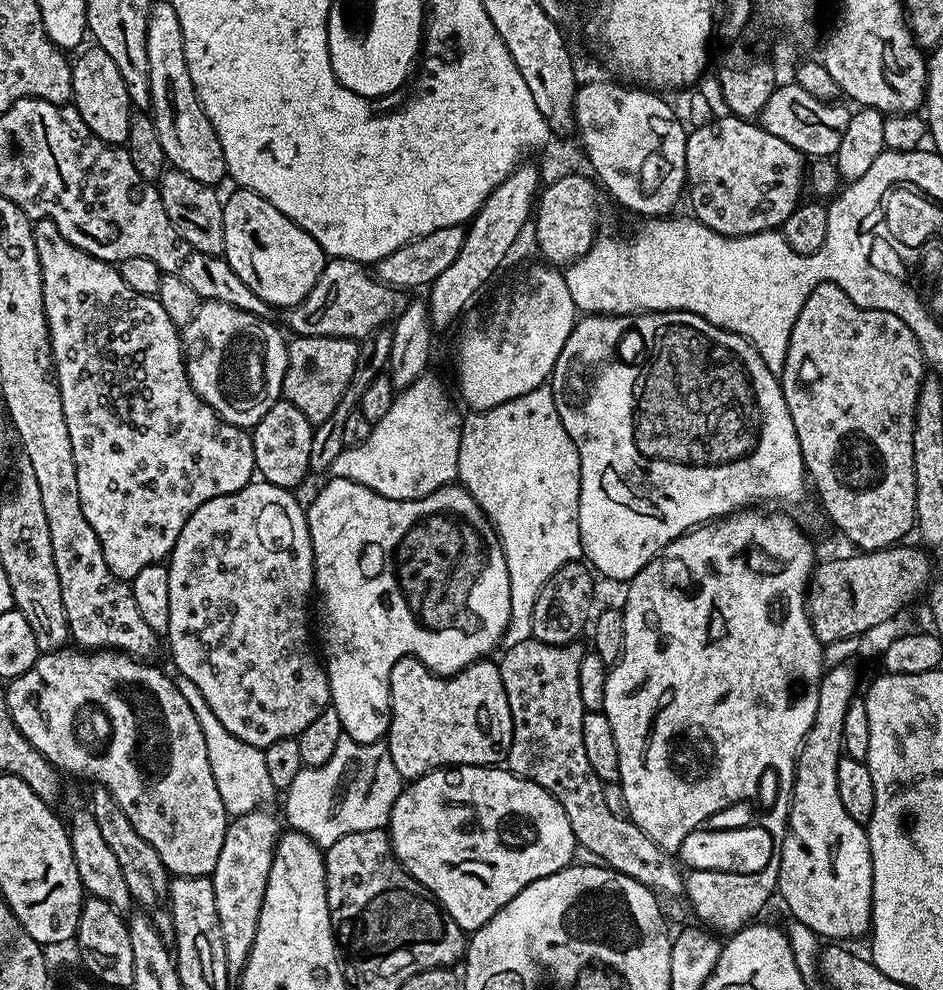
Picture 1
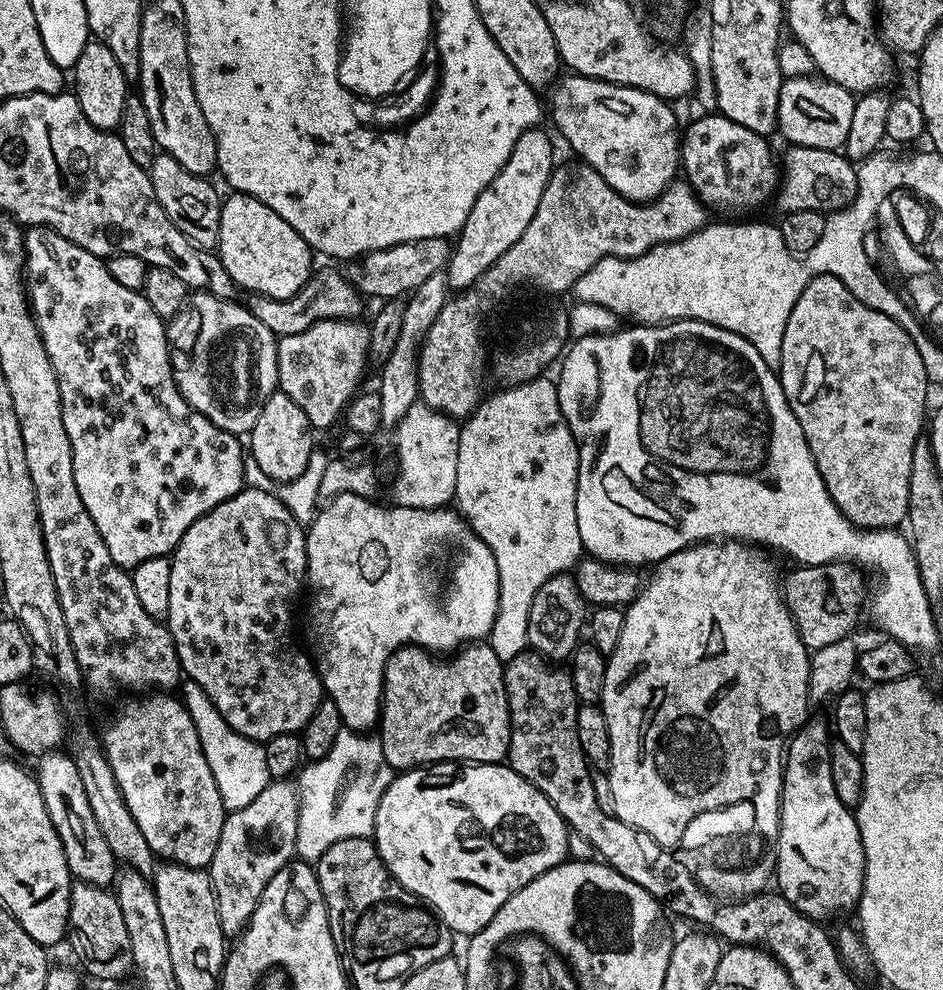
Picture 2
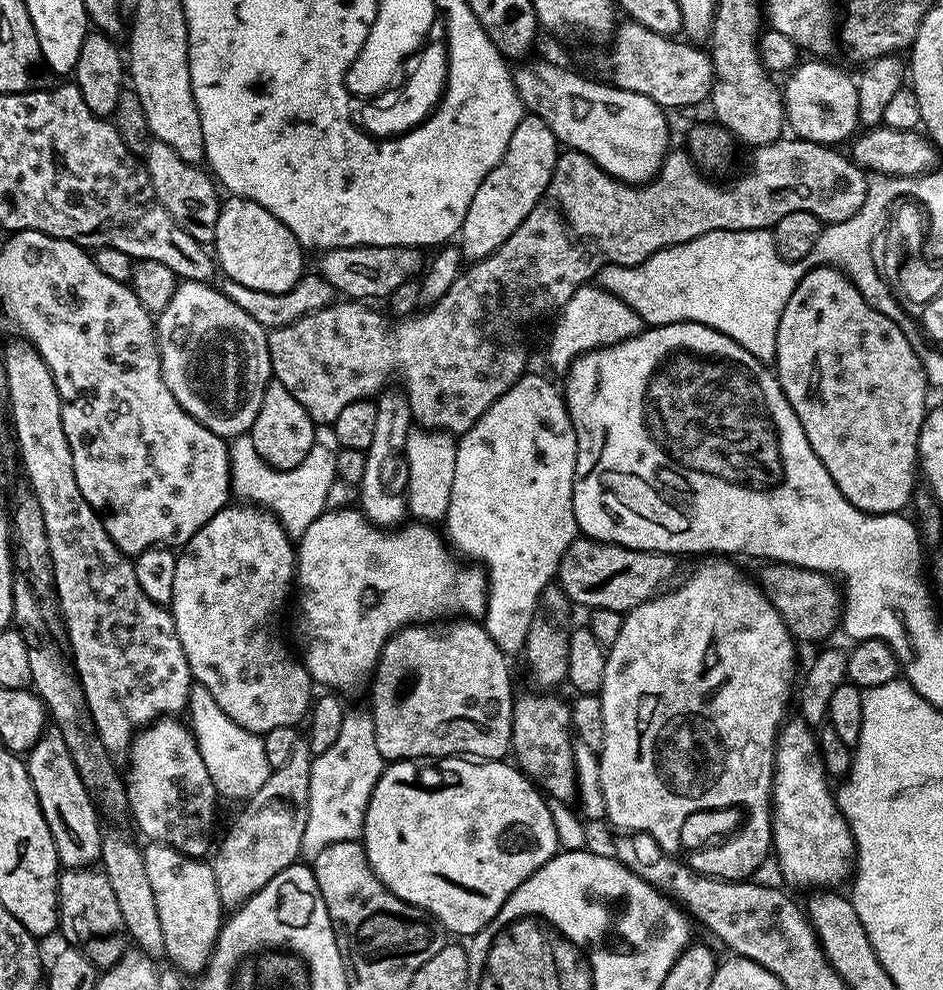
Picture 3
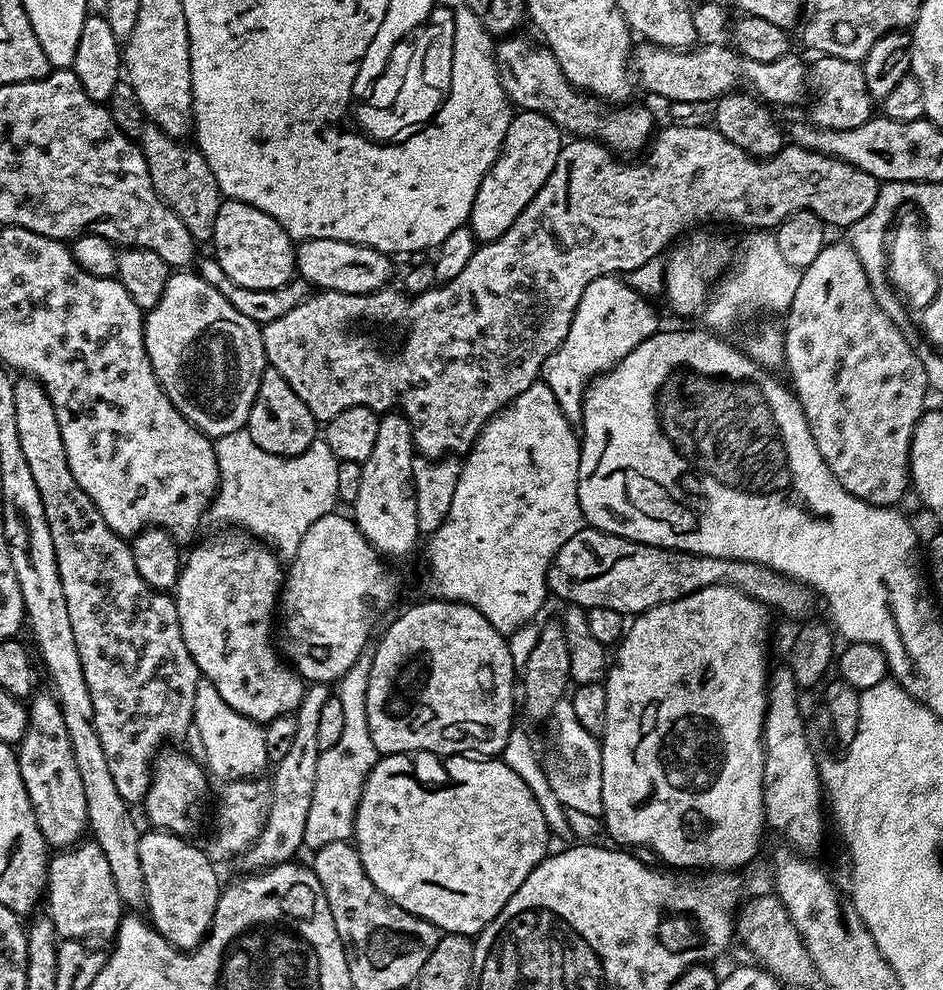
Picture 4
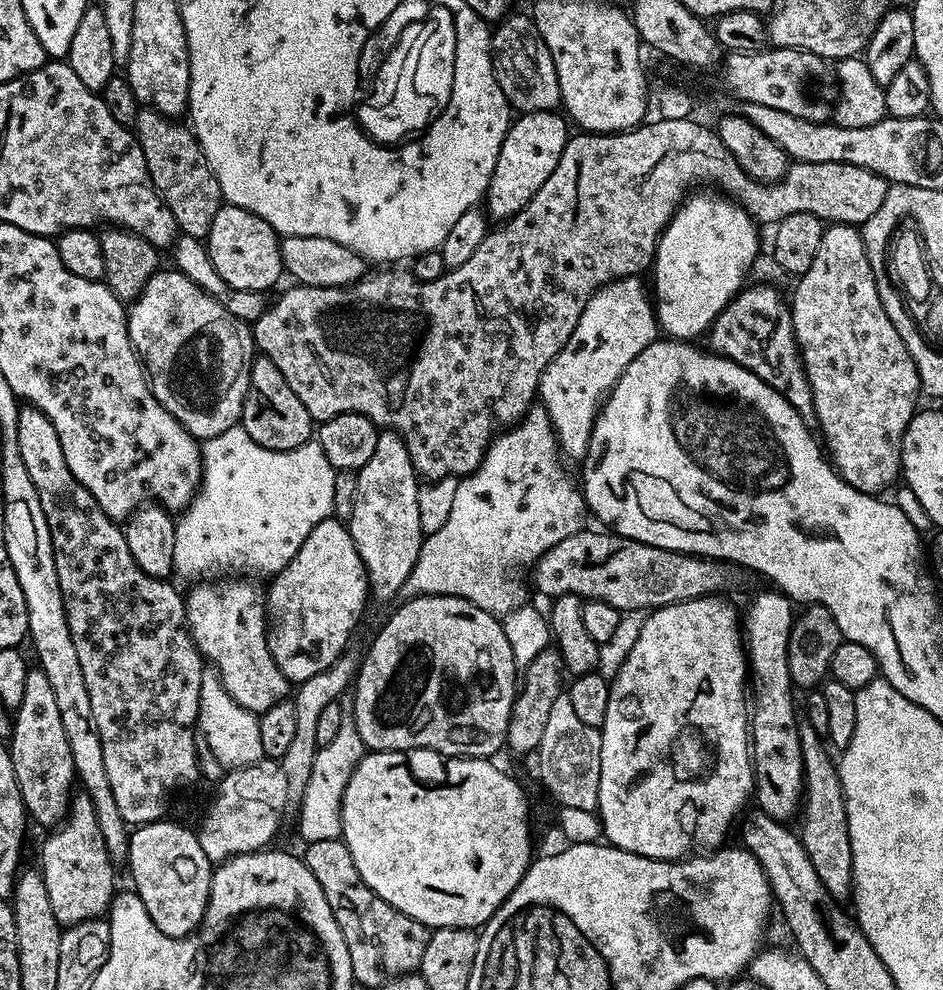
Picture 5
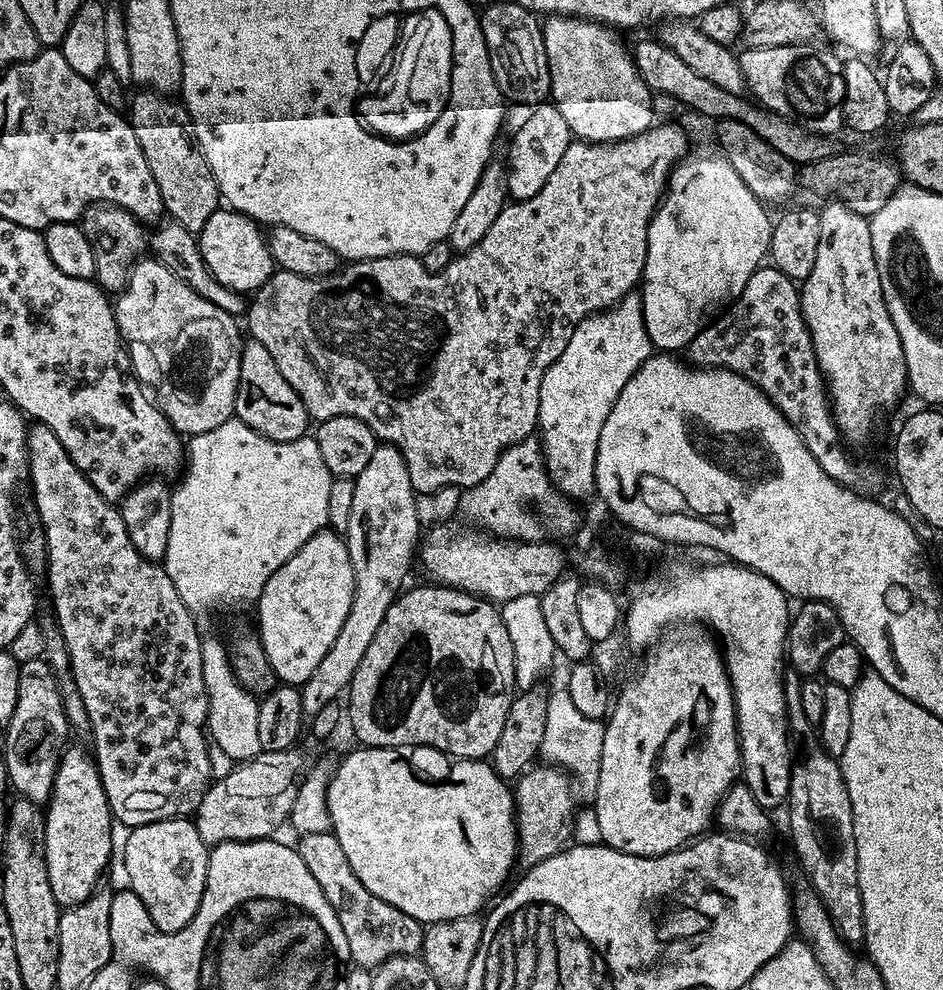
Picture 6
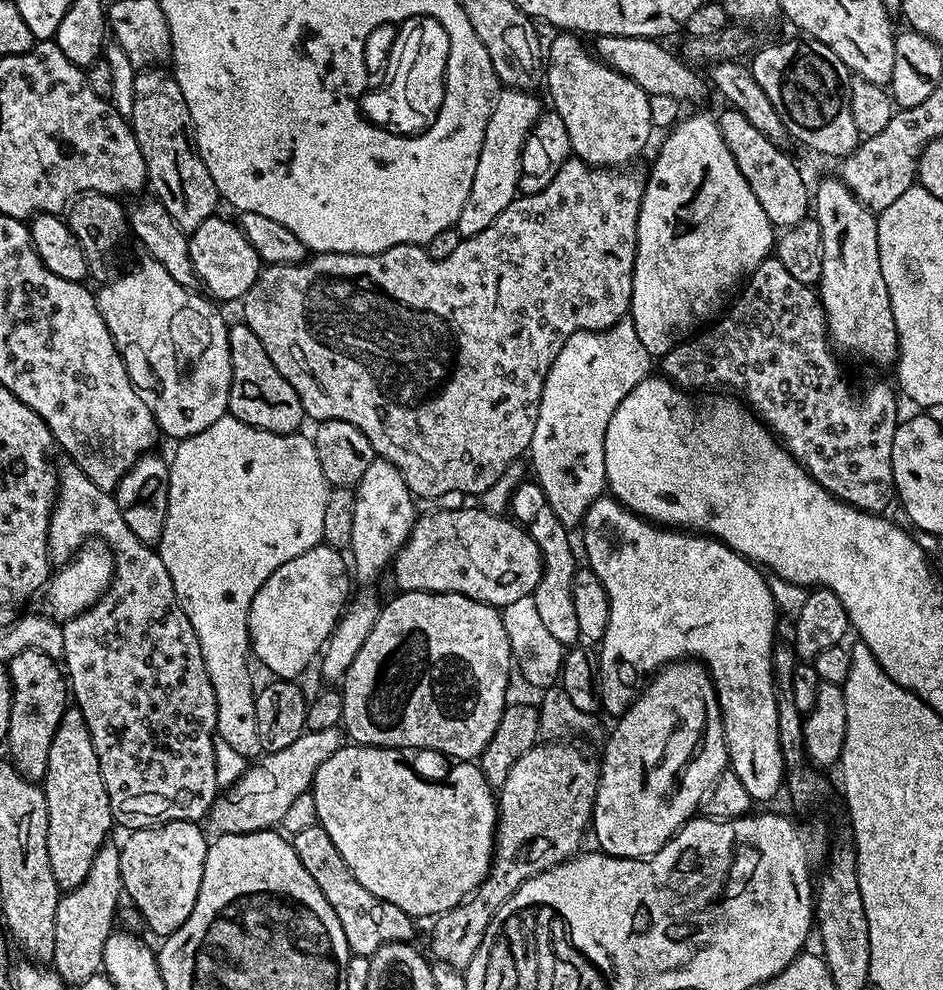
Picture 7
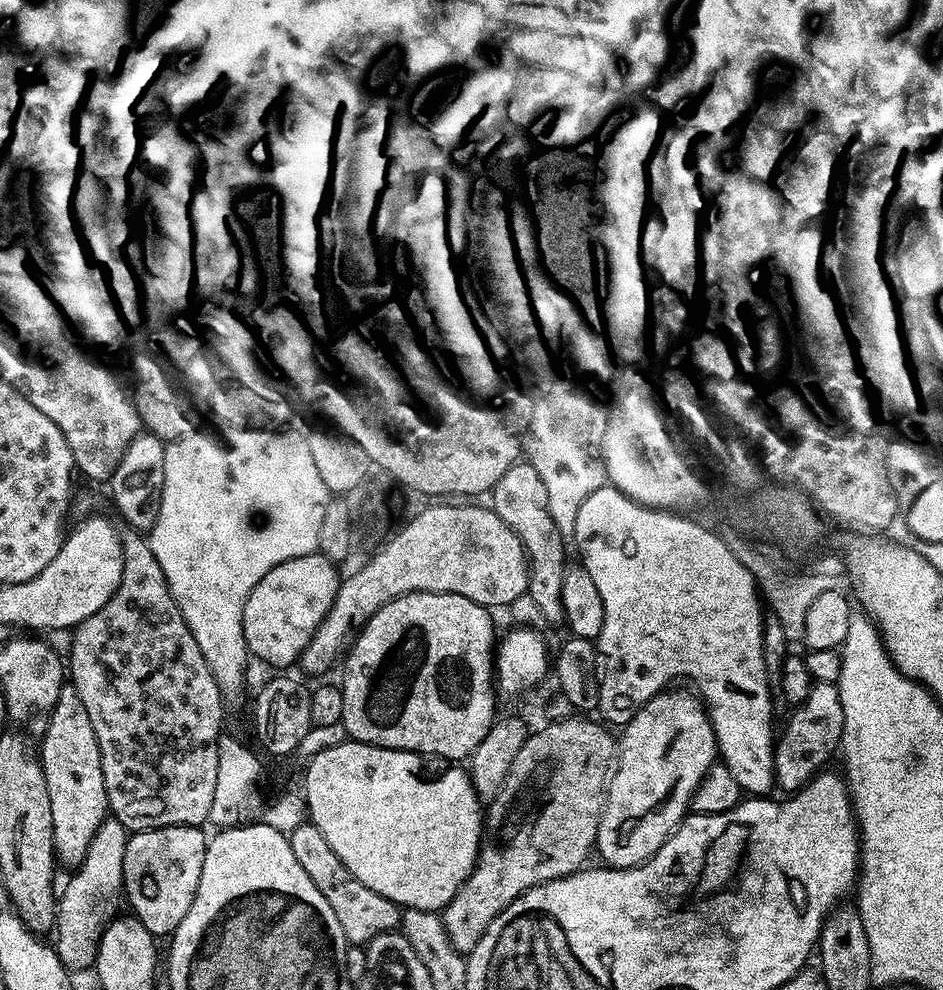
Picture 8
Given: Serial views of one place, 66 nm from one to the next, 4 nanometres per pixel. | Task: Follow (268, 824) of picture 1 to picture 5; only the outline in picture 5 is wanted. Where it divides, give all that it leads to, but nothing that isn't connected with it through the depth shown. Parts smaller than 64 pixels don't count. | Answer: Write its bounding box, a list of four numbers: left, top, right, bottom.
[282,650,362,802]

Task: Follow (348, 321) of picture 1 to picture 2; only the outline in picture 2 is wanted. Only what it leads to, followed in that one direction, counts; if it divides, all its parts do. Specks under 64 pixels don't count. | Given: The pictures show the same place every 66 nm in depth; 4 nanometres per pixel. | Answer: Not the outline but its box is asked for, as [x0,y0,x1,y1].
[246,268,362,338]

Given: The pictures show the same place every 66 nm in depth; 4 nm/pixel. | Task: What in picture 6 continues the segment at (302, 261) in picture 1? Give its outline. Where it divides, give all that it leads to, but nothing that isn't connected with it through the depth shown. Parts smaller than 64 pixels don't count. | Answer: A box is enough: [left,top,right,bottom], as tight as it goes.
[198,206,274,294]

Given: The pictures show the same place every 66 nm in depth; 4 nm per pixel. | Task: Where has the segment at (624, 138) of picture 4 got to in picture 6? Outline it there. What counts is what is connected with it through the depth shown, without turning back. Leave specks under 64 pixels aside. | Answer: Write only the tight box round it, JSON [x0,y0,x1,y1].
[482,2,552,106]

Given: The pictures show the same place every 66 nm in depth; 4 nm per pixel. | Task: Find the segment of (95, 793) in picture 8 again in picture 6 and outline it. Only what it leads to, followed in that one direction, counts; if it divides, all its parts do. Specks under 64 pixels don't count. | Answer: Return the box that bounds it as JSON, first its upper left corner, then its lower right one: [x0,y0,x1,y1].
[44,747,114,909]

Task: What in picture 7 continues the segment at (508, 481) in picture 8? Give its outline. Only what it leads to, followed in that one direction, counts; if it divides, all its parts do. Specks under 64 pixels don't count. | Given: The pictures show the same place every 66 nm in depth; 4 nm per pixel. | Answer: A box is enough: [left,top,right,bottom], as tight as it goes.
[510,482,580,646]

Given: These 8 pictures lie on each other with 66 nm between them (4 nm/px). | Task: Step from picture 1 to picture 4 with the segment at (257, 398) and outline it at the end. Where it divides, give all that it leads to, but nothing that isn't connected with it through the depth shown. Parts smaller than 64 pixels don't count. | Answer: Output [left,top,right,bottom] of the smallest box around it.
[144,270,269,438]

